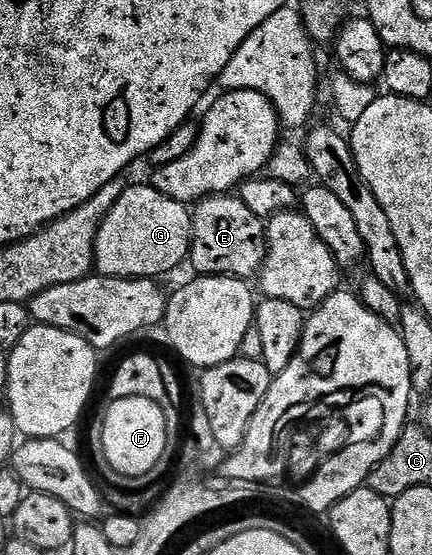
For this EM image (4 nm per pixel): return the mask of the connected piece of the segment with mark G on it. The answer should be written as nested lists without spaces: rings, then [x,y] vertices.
[[[151,184],[126,185],[123,196],[109,215],[101,222],[95,246],[95,270],[106,278],[151,278],[160,279],[160,274],[169,274],[176,266],[186,265],[189,249],[193,247],[193,215],[186,203],[159,192]]]

